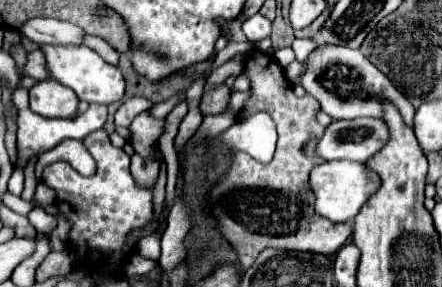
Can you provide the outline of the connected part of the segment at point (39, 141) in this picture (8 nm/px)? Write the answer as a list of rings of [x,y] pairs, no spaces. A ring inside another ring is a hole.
[[[91,104],[87,108],[87,112],[83,112],[75,120],[67,120],[67,118],[43,118],[43,116],[35,114],[29,106],[23,106],[23,114],[17,118],[17,126],[19,126],[19,130],[17,130],[17,164],[25,166],[27,160],[33,154],[47,152],[47,150],[55,148],[65,138],[83,140],[89,132],[95,132],[97,128],[103,128],[105,120],[107,120],[107,106],[99,106],[99,104]]]

